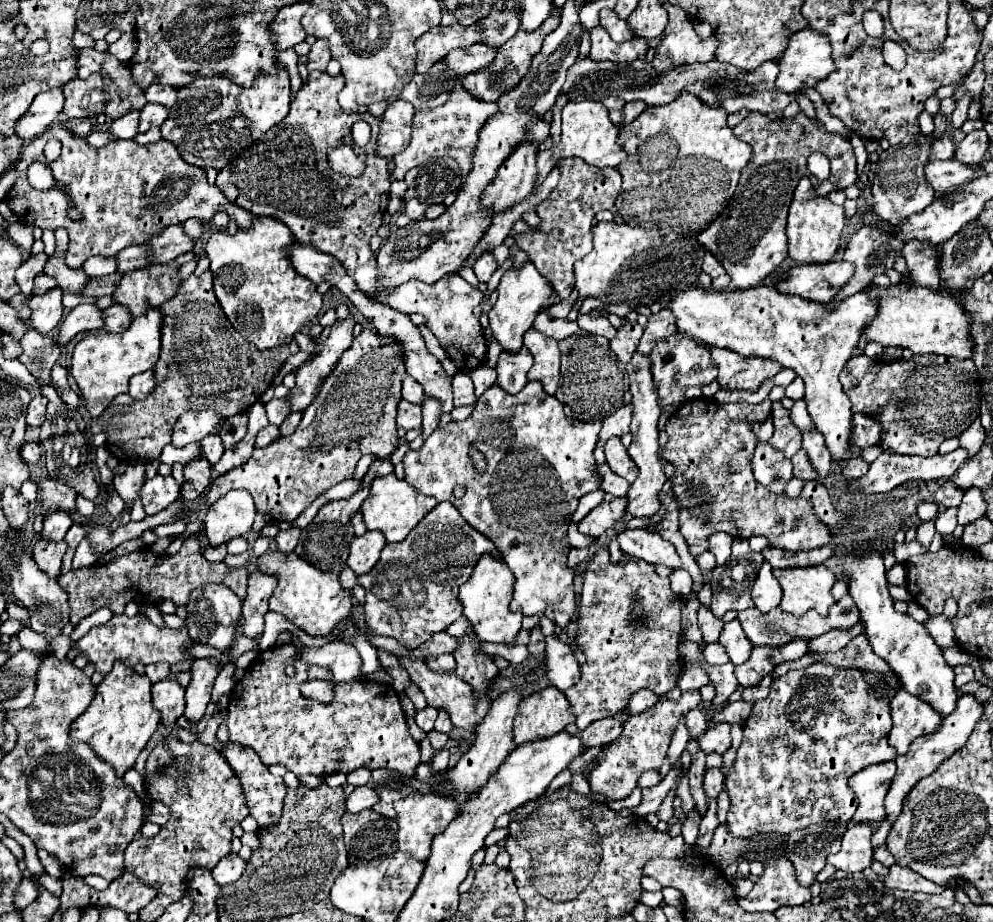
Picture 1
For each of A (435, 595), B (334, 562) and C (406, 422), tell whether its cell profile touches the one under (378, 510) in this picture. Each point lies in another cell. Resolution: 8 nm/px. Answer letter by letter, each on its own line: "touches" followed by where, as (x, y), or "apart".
A: touches (418, 522)
B: touches (369, 487)
C: apart

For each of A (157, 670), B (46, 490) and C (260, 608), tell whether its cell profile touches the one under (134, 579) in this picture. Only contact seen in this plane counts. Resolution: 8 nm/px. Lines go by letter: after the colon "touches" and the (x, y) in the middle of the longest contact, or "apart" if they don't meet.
A: apart
B: apart
C: touches (246, 587)

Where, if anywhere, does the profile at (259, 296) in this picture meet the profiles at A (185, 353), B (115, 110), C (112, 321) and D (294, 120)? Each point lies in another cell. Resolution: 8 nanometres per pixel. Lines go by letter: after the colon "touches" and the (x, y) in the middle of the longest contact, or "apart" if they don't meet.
A: touches (245, 338)
B: apart
C: apart
D: touches (279, 221)

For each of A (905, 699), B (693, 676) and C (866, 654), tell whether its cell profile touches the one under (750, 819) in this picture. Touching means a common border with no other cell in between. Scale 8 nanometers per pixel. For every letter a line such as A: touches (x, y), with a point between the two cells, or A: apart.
A: touches (890, 729)
B: apart
C: touches (843, 668)

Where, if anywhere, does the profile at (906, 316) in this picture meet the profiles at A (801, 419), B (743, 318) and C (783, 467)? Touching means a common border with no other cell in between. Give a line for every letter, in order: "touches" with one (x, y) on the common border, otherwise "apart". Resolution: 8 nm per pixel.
A: apart
B: touches (876, 313)
C: apart

